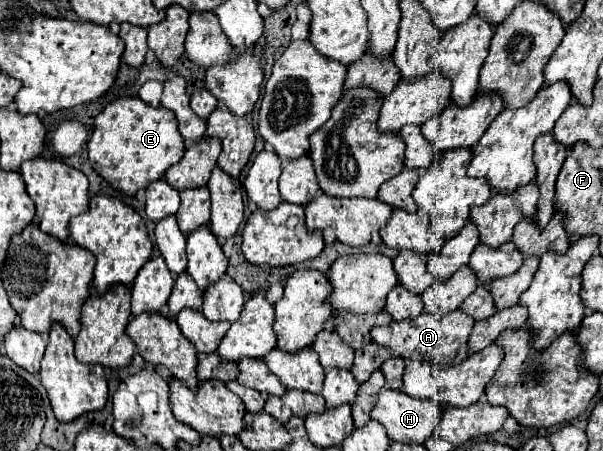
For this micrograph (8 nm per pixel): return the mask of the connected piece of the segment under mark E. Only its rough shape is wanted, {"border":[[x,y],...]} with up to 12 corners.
{"border":[[118,97],[88,159],[134,195],[178,163],[174,111]]}

